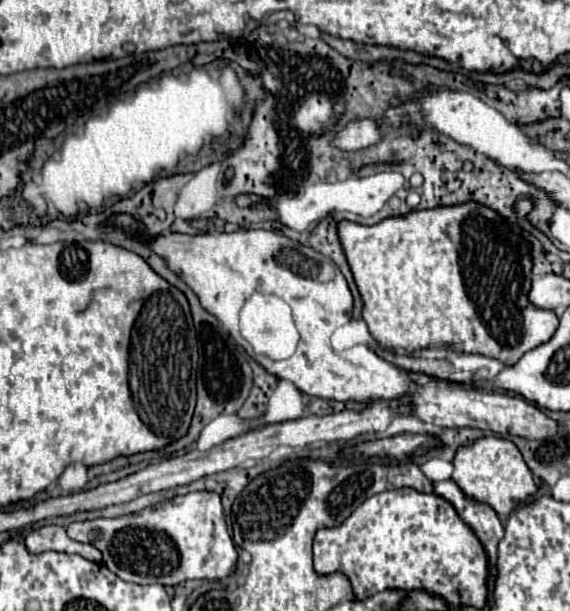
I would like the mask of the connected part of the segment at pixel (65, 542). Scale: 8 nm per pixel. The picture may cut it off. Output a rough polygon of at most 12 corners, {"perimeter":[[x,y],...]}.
{"perimeter":[[63,526],[29,532],[31,554],[55,550],[101,562],[93,544],[71,540]]}

